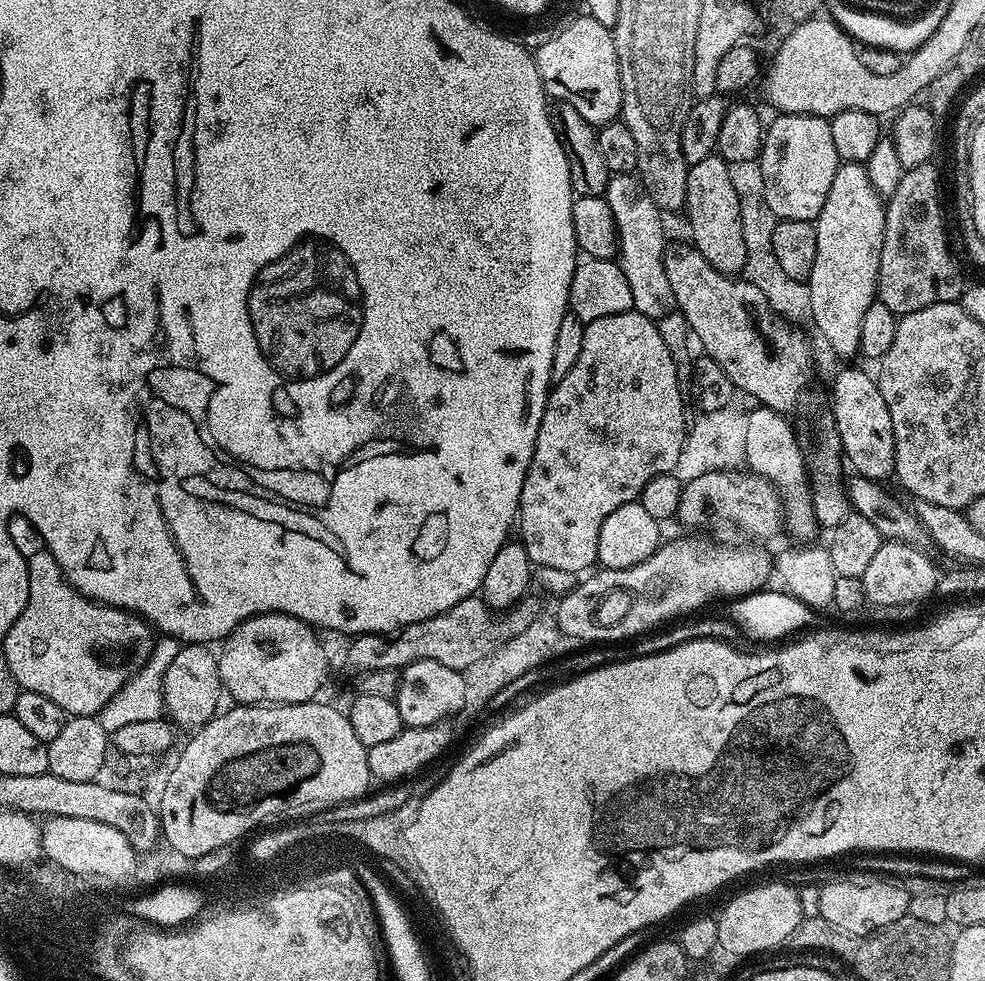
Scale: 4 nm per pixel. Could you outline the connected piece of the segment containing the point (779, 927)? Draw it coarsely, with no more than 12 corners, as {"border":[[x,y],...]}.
{"border":[[791,883],[738,893],[716,920],[732,958],[787,945],[803,918]]}

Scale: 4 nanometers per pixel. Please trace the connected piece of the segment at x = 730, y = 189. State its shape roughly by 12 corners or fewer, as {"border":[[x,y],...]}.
{"border":[[718,154],[691,165],[692,247],[714,270],[748,264],[733,169]]}

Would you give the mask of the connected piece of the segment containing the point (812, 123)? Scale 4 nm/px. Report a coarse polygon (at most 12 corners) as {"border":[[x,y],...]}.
{"border":[[776,114],[758,167],[776,220],[815,221],[842,161],[825,117]]}

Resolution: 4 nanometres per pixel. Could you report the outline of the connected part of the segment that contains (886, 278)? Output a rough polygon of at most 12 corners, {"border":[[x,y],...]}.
{"border":[[905,171],[887,197],[878,298],[897,317],[961,299],[936,232],[940,172]]}

